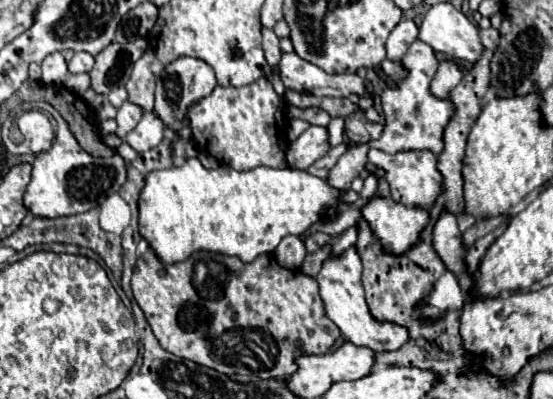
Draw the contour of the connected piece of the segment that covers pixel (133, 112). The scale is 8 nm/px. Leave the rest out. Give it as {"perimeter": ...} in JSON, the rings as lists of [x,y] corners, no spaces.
{"perimeter":[[[124,103],[120,109],[118,109],[118,115],[116,115],[116,123],[118,123],[118,129],[116,129],[116,135],[120,139],[126,137],[128,131],[132,131],[136,127],[136,123],[140,121],[144,111],[140,111],[140,107],[136,107],[134,103]]]}

